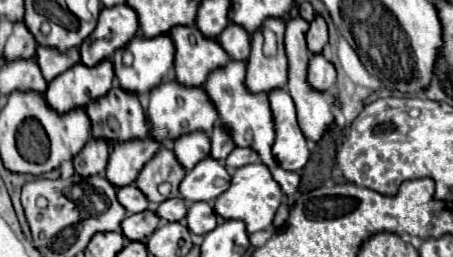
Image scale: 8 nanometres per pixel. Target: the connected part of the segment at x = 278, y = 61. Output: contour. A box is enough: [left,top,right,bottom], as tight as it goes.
[246,19,288,93]

